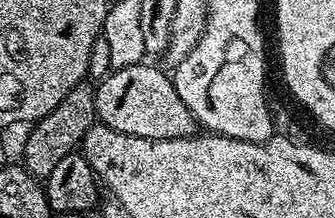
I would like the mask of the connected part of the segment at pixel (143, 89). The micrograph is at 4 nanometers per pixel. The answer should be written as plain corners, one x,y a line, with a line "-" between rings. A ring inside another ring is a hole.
152,62
109,71
108,77
96,89
96,118
122,134
134,134
134,138
165,140
186,138
198,132
196,119
186,110
186,102
178,98
178,90
172,84
172,76
163,67
155,68

